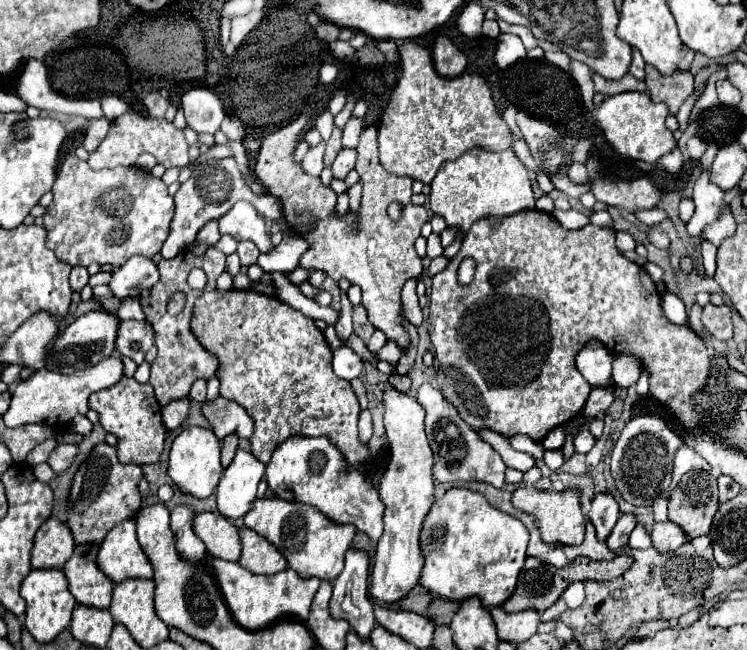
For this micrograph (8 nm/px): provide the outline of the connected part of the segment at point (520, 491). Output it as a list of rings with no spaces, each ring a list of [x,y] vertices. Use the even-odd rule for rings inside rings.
[[[518,487],[512,493],[512,503],[516,509],[534,515],[538,519],[540,535],[546,543],[554,545],[580,545],[584,541],[584,525],[586,519],[582,515],[582,505],[580,505],[580,489],[564,489],[564,491],[542,491],[536,487]]]

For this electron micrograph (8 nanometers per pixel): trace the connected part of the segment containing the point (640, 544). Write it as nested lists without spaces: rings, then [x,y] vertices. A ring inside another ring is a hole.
[[[638,523],[638,527],[632,531],[632,537],[628,541],[630,547],[636,547],[636,549],[646,549],[652,545],[652,539],[650,539],[650,533],[646,531],[644,523]]]

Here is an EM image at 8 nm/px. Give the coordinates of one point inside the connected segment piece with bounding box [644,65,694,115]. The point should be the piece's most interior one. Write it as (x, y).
(673, 89)

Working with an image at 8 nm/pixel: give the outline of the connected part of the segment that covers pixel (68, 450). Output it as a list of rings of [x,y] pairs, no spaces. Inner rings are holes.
[[[58,443],[58,447],[52,451],[52,455],[48,457],[48,465],[56,471],[56,473],[64,473],[70,469],[70,465],[74,463],[78,455],[78,447],[76,445],[68,445],[68,443]]]

